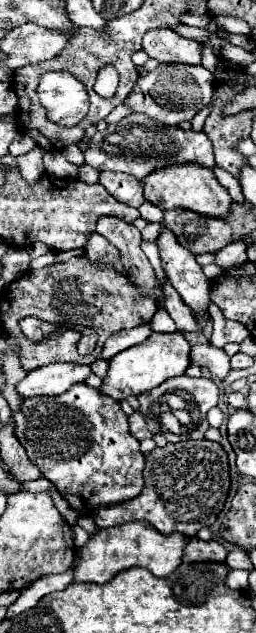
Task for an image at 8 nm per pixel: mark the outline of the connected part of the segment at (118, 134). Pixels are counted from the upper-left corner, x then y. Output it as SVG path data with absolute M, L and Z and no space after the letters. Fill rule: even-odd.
M132 113L118 121L116 125L108 125L104 131L98 131L84 151L84 163L98 171L122 171L138 177L140 181L154 169L178 163L198 163L204 167L214 165L212 143L208 141L204 131L184 131L180 127L164 127L150 117L140 113Z

